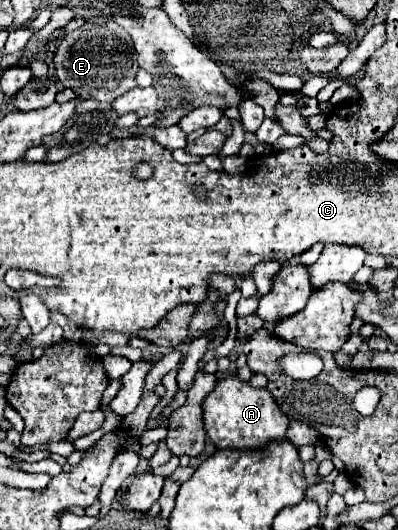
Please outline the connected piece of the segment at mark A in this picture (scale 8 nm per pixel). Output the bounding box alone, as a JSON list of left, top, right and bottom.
[204,377,290,451]

